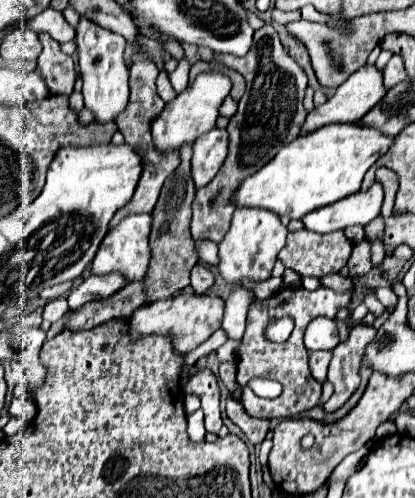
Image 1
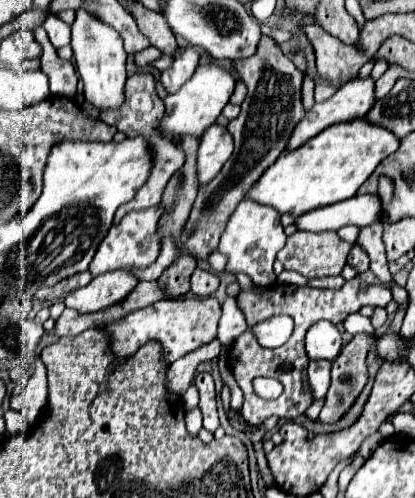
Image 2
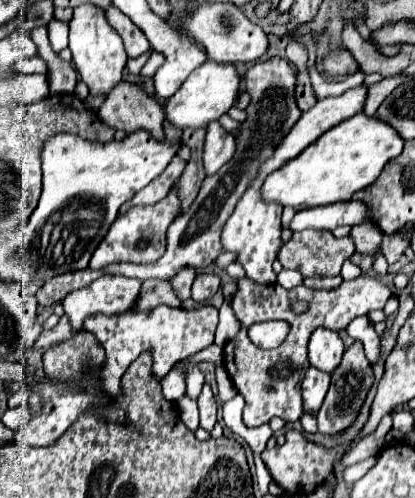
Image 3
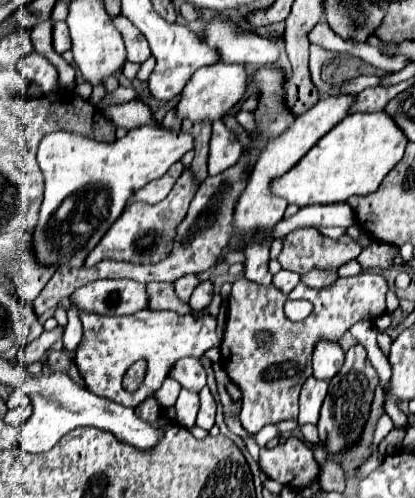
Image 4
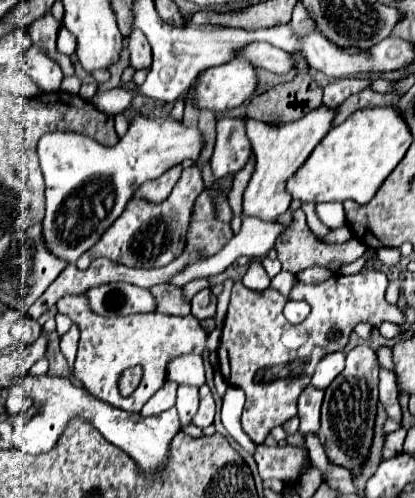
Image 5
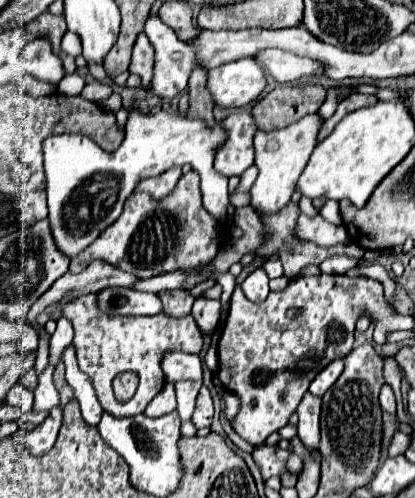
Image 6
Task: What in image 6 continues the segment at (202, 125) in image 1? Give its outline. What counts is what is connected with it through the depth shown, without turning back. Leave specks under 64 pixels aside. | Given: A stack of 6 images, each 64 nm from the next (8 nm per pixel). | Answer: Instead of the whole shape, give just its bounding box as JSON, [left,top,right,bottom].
[208,58,268,108]

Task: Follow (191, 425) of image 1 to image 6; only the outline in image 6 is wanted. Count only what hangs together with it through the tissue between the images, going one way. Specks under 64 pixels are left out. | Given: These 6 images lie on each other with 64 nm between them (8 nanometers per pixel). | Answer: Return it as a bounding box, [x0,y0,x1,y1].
[174,380,202,420]

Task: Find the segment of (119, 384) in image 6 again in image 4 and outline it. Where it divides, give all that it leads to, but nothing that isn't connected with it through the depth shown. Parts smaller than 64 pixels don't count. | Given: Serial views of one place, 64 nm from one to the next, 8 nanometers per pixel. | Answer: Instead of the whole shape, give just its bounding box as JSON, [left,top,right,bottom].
[122,360,146,393]

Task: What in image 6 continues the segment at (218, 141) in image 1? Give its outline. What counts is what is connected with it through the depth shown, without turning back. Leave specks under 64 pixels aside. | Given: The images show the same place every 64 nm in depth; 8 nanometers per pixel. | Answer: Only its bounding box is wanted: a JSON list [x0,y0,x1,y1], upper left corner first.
[216,112,258,176]

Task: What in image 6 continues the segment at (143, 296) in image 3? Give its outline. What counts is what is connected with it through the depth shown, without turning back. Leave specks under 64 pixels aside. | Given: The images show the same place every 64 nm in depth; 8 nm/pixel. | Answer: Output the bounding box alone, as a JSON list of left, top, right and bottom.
[158,290,192,318]

